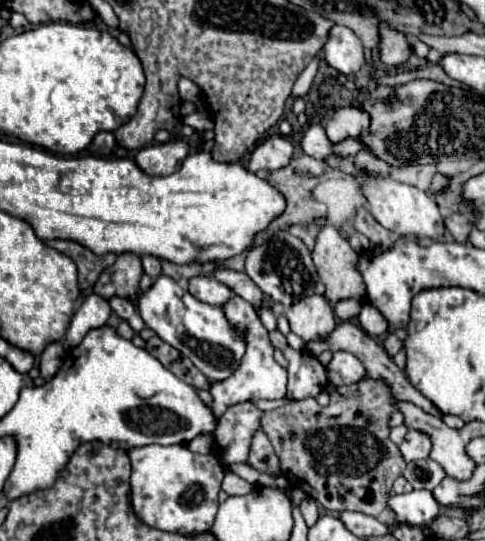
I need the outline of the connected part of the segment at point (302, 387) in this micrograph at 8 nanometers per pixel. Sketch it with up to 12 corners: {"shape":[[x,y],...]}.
{"shape":[[276,329],[274,347],[288,359],[286,398],[316,397],[328,377],[316,357],[294,351]]}

